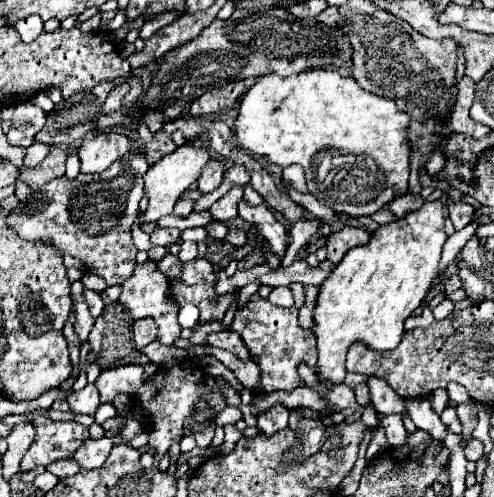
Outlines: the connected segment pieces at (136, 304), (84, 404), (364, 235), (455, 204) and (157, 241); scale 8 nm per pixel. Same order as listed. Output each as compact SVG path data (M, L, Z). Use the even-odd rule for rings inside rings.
M153 261L137 265L133 277L129 281L125 281L121 287L123 287L123 291L121 291L119 301L123 305L127 305L127 309L131 311L131 315L135 319L139 319L139 317L153 317L157 321L157 325L159 325L157 341L159 343L173 345L181 337L181 325L177 323L179 305L175 305L175 299L171 297L171 289L169 289L167 277L161 271L157 271L157 267L155 267Z
M87 383L85 389L81 391L71 391L67 397L67 403L71 405L73 413L83 413L83 415L95 415L95 411L99 409L101 401L99 401L99 391L93 383Z
M343 227L337 233L331 233L327 239L327 259L331 263L339 263L349 249L359 247L359 245L367 245L369 243L369 233L363 229L355 229L355 227Z
M447 195L447 199L449 199L449 219L453 221L455 229L459 231L459 229L463 229L465 225L469 225L473 221L475 207L469 205L467 201L453 201L449 195Z
M157 227L157 229L151 233L151 243L153 243L153 245L161 245L161 247L169 247L171 243L179 243L179 241L181 241L179 235L181 235L179 229L159 229L159 227Z

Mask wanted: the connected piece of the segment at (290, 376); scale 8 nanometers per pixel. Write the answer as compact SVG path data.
M251 295L247 305L237 311L231 327L231 331L239 333L245 347L249 349L251 359L261 369L261 381L253 389L255 393L273 393L273 391L293 391L297 387L303 387L303 379L297 373L297 367L301 363L315 367L317 365L317 349L315 349L315 335L311 329L301 329L297 323L297 309L283 309L275 307L267 299L259 295Z

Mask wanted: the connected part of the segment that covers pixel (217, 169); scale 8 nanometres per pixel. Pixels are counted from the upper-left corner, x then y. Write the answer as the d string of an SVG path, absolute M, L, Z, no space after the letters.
M213 159L205 167L203 175L199 177L199 191L205 195L205 193L211 193L213 189L217 189L221 185L221 181L223 181L223 171L225 171L225 167L219 161Z

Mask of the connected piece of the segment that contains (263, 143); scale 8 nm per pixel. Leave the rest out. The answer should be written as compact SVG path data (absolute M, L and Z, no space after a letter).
M311 69L291 77L279 77L275 73L259 77L241 101L235 129L239 145L251 151L251 155L261 155L281 167L301 165L305 169L309 193L317 197L317 201L359 217L373 215L395 197L407 193L411 157L411 141L407 135L409 121L411 117L399 111L395 101L361 89L353 77L333 69Z

